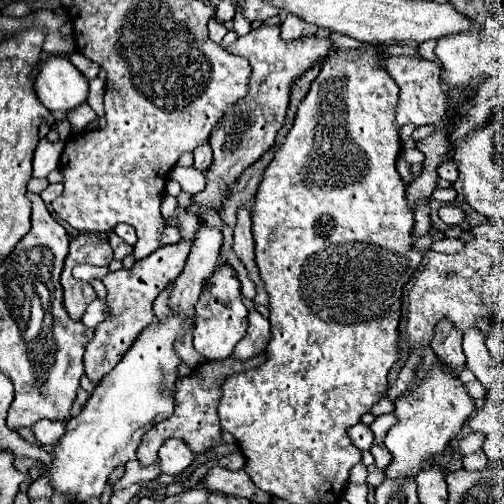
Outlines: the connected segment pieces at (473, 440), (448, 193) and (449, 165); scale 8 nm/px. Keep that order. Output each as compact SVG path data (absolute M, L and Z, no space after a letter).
M468 434L466 438L460 440L460 452L464 456L474 454L474 452L478 452L482 448L482 442L484 442L484 436L480 436L480 434Z
M434 188L432 198L438 200L438 202L444 202L444 204L452 204L454 198L456 198L456 190L454 190L454 188L446 188L446 190L442 190L442 188Z
M452 160L440 164L440 166L438 166L438 176L444 178L444 180L448 180L450 184L454 184L456 178L458 178L458 168L456 168L456 164L454 164Z

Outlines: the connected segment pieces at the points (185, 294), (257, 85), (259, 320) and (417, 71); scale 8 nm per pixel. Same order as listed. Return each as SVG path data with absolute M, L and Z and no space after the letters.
M202 224L196 232L196 240L192 244L192 252L186 260L182 274L174 282L174 290L170 296L168 306L180 308L186 314L192 314L202 282L218 264L218 250L222 246L222 232L216 226Z
M260 26L258 30L252 30L250 34L238 38L226 50L230 54L244 56L252 66L252 76L248 96L240 100L240 104L234 104L224 114L224 118L212 130L210 136L210 146L214 150L214 164L212 172L206 174L208 178L206 190L196 194L194 202L198 206L212 206L216 210L222 206L222 200L226 198L230 184L234 184L250 164L254 164L266 150L270 150L270 146L274 146L274 138L286 118L294 82L308 68L322 62L324 56L334 50L334 42L326 32L286 42L280 36L280 26Z
M252 310L248 314L250 326L248 326L248 334L236 344L234 354L232 356L240 356L240 358L252 358L256 354L262 354L266 350L266 344L270 342L272 334L270 334L270 322L268 318L264 318L260 312Z
M396 56L396 58L386 58L382 62L382 68L396 80L400 88L400 98L396 108L396 126L438 124L446 116L446 96L444 96L444 90L440 88L442 68L438 64L418 56Z

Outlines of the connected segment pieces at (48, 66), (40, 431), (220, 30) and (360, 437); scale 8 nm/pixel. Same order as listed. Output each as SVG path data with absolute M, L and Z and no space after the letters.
M50 56L36 78L36 94L48 110L70 112L88 98L88 80L66 56Z
M38 420L32 426L32 430L34 430L36 440L40 440L44 446L52 446L60 440L60 436L64 436L66 422L64 420Z
M212 18L212 20L208 22L208 32L210 32L210 40L214 40L216 44L220 44L228 30L226 30L226 26L224 26L224 24L220 24L216 18Z
M360 422L352 428L348 428L348 434L350 434L350 440L354 442L354 446L358 446L360 450L370 450L370 446L374 442L374 432L370 430L370 426Z

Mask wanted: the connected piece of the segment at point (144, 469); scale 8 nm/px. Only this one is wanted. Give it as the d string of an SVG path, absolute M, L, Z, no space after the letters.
M132 460L132 462L126 464L126 474L122 476L122 480L118 480L114 484L114 490L122 490L122 488L128 488L130 484L150 480L150 472L154 472L154 478L158 478L162 474L158 460L154 464L150 464L150 466L142 466L140 460Z

